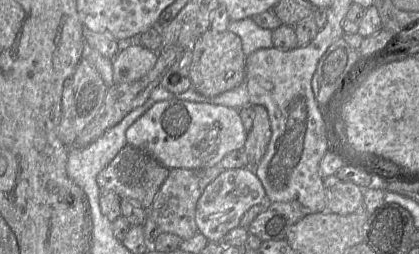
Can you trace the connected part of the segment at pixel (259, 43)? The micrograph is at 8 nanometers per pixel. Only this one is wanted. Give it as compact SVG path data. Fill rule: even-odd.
M251 18L231 20L227 31L240 37L246 57L256 50L273 47L272 30L259 27Z

